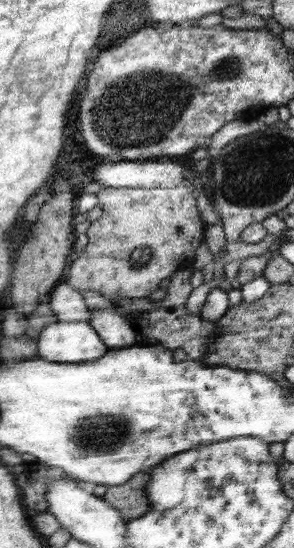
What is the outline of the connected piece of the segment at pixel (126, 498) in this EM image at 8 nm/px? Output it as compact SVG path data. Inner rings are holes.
M149 471L143 472L143 475L135 475L124 483L123 487L109 487L103 499L111 499L111 507L118 509L127 521L143 517L150 510L146 492L149 477Z

